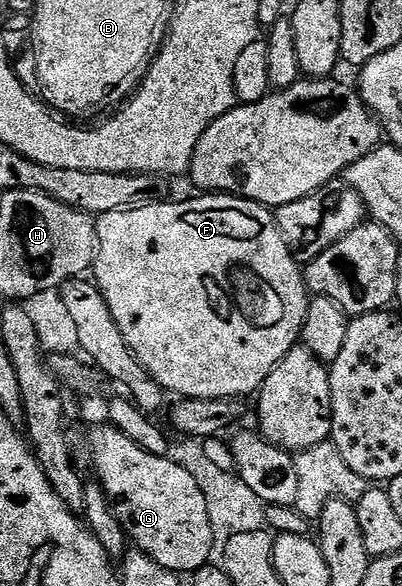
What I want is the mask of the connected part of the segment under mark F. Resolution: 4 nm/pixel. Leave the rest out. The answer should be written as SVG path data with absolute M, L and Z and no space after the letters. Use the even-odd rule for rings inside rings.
M206 192L198 197L202 198L190 198L187 202L178 202L179 200L157 202L135 210L117 210L101 215L96 222L98 249L92 267L92 278L101 290L112 312L112 320L116 320L124 340L130 346L130 351L140 360L142 367L162 385L163 390L183 398L242 400L245 399L245 394L253 395L261 390L262 381L270 375L272 368L276 368L276 364L289 350L295 349L306 319L308 305L306 279L303 267L294 259L294 253L290 251L288 244L284 244L284 236L280 236L278 219L272 213L271 207L261 206L258 202L239 198L233 194Z

